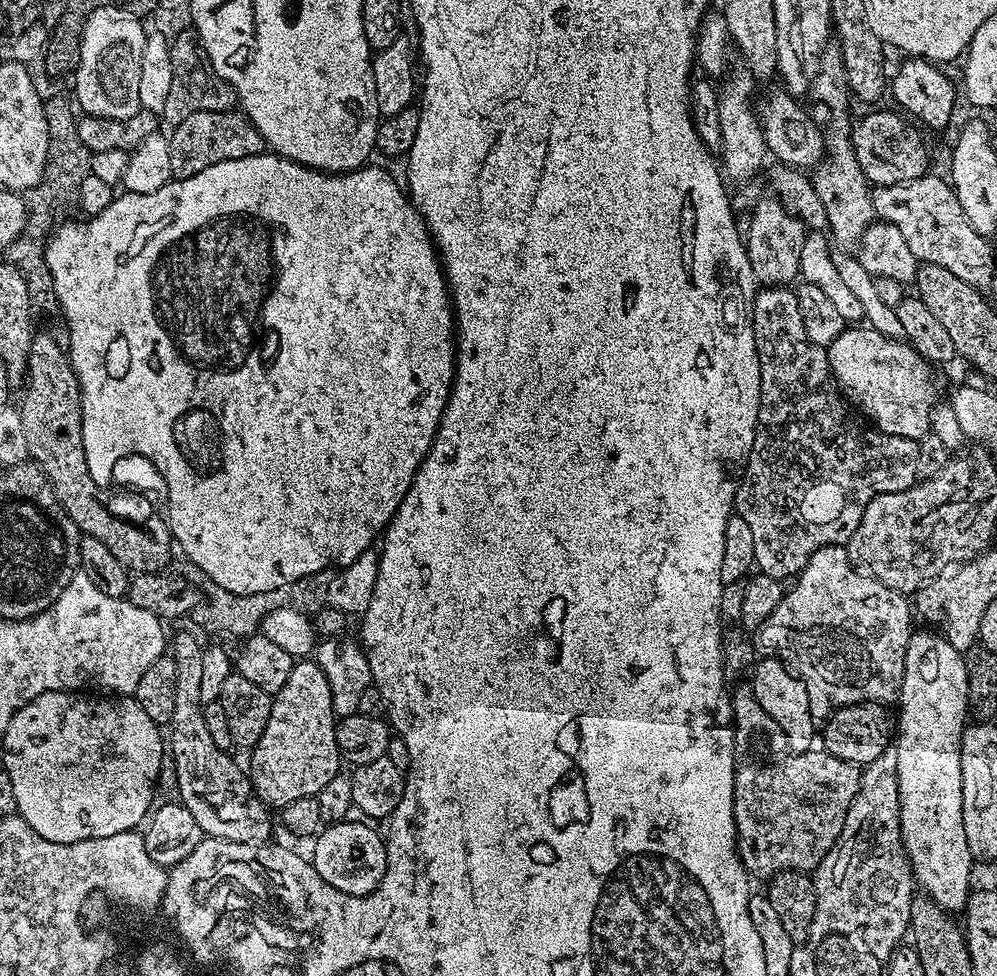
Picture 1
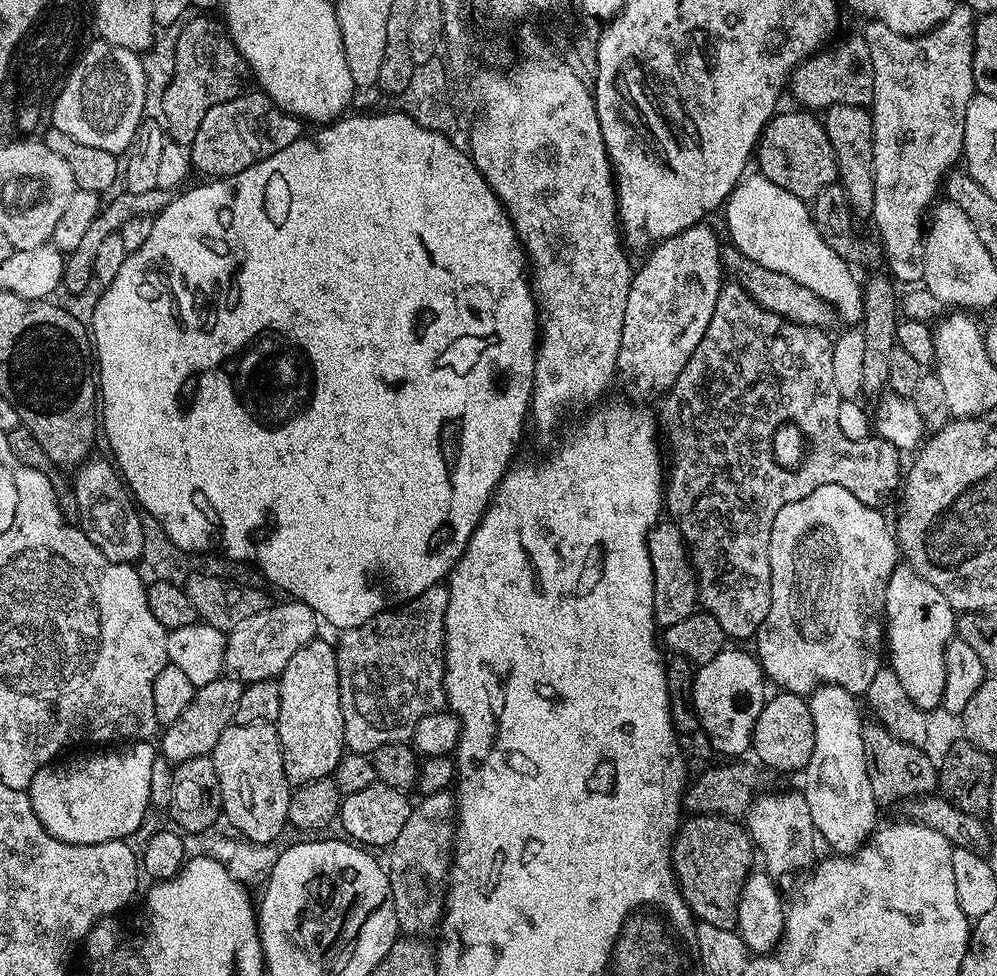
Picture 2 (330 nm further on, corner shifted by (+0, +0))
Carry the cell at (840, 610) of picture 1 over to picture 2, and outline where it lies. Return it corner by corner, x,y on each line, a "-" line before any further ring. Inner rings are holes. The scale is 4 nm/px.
837,484
830,486
818,486
814,494
806,494
806,498
798,498
798,502
790,502
778,510
774,518
774,526
770,530
770,578
772,579
772,597
770,598
770,610
762,622
760,631
754,637
754,655
764,669
764,675
769,681
777,685
777,689
785,692
799,692
811,694
817,688
825,684
842,686
842,690
853,694
867,693
870,682
874,682
874,674
882,666
880,655
886,652
886,617
884,615
884,603
886,602
886,586
890,582
892,572
898,566
898,545
893,529
884,521
883,511
880,508
866,506
866,502
858,502
850,490
846,490

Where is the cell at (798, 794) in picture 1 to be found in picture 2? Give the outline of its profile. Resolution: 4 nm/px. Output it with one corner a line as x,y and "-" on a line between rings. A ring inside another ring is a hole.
696,814
688,819
672,842
672,869
680,883
680,893
697,921
733,930
740,892
754,868
753,840
735,819
726,816

